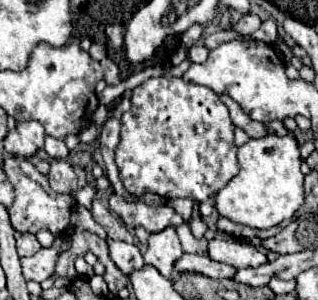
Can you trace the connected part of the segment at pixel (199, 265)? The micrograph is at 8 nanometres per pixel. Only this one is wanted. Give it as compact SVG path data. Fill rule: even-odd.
M184 253L176 263L174 263L176 273L200 273L206 277L216 277L216 279L230 279L234 275L234 267L226 263L212 261L206 253L204 255L192 255Z

